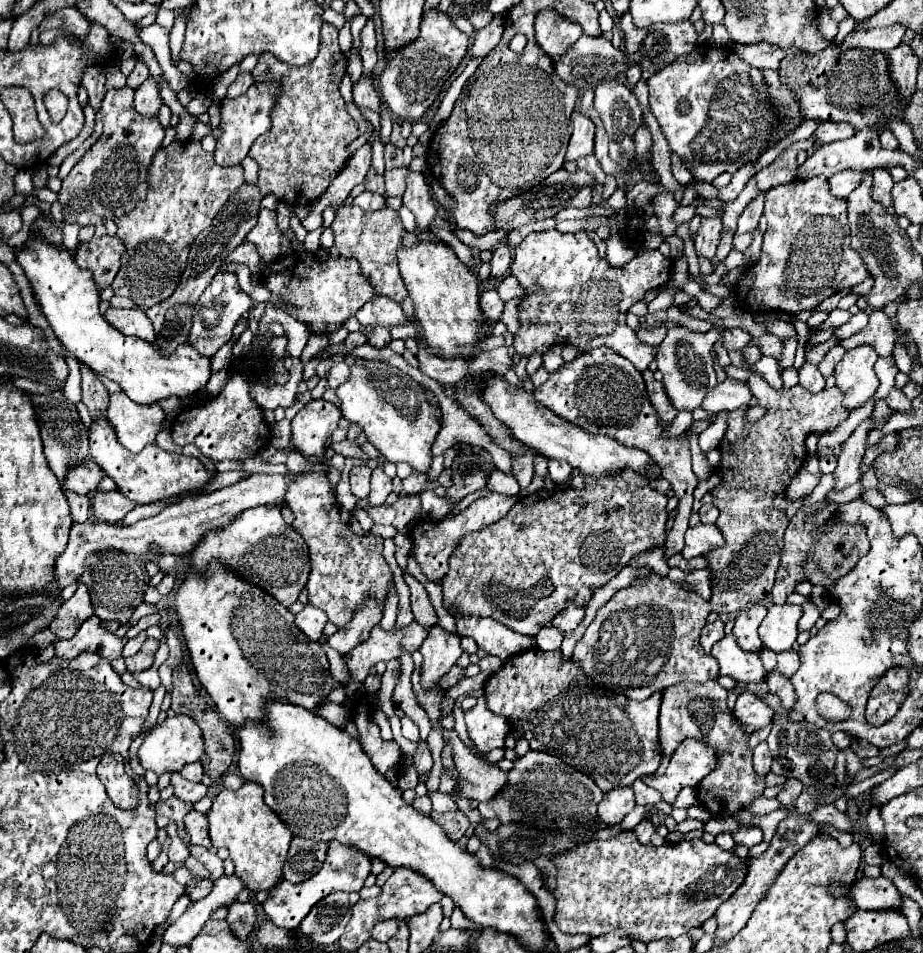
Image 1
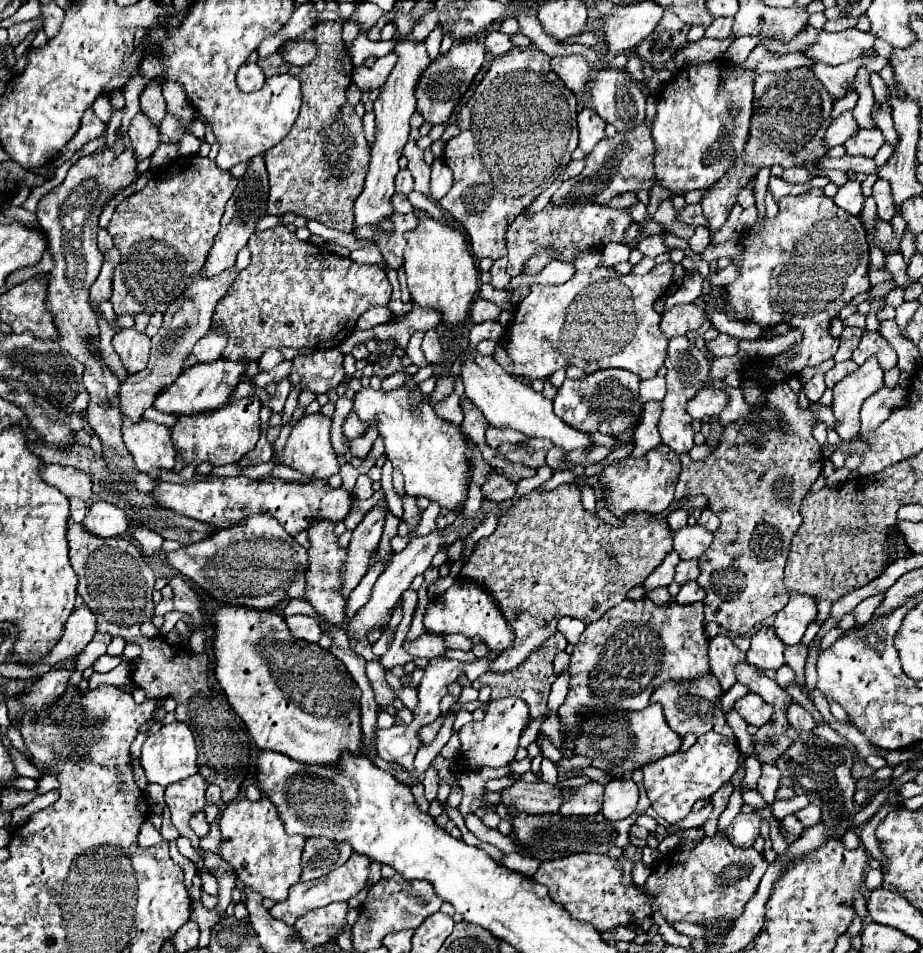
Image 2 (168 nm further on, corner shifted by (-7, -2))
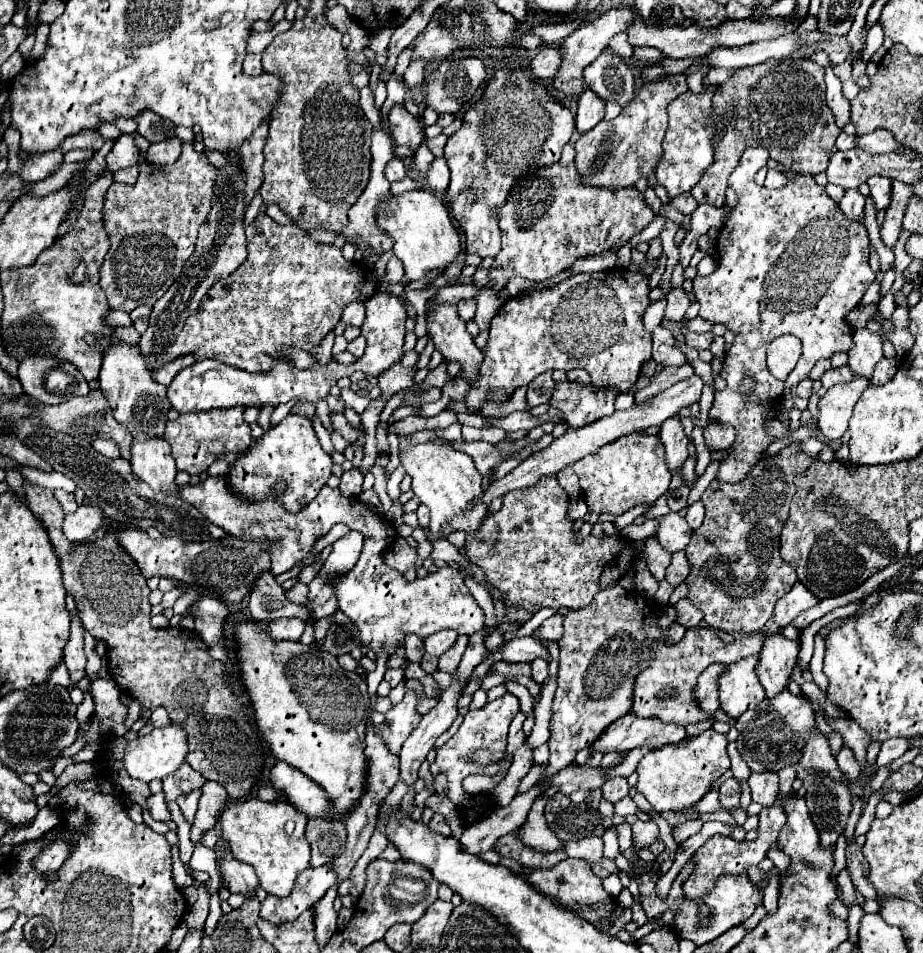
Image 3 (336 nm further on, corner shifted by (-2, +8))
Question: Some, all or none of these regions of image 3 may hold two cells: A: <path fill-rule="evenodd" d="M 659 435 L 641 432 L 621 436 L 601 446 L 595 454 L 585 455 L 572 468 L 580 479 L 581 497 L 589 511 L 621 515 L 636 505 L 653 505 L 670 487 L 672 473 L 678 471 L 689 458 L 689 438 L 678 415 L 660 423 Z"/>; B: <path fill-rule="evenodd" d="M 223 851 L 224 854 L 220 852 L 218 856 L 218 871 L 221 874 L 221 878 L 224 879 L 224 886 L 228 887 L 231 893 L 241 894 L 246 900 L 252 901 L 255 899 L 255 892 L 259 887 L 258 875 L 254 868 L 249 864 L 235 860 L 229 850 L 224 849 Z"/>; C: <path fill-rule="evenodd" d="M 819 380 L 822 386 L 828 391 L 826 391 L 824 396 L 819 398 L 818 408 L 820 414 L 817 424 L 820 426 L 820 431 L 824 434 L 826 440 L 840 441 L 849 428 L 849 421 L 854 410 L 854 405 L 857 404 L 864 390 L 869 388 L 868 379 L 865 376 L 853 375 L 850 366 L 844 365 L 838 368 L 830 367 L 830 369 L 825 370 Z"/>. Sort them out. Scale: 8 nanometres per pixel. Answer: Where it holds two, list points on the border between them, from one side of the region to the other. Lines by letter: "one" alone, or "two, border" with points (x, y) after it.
A: two, border (659, 435), (659, 440), (664, 448), (665, 461), (671, 473)
B: one
C: two, border (853, 375), (845, 381), (834, 383), (827, 389)

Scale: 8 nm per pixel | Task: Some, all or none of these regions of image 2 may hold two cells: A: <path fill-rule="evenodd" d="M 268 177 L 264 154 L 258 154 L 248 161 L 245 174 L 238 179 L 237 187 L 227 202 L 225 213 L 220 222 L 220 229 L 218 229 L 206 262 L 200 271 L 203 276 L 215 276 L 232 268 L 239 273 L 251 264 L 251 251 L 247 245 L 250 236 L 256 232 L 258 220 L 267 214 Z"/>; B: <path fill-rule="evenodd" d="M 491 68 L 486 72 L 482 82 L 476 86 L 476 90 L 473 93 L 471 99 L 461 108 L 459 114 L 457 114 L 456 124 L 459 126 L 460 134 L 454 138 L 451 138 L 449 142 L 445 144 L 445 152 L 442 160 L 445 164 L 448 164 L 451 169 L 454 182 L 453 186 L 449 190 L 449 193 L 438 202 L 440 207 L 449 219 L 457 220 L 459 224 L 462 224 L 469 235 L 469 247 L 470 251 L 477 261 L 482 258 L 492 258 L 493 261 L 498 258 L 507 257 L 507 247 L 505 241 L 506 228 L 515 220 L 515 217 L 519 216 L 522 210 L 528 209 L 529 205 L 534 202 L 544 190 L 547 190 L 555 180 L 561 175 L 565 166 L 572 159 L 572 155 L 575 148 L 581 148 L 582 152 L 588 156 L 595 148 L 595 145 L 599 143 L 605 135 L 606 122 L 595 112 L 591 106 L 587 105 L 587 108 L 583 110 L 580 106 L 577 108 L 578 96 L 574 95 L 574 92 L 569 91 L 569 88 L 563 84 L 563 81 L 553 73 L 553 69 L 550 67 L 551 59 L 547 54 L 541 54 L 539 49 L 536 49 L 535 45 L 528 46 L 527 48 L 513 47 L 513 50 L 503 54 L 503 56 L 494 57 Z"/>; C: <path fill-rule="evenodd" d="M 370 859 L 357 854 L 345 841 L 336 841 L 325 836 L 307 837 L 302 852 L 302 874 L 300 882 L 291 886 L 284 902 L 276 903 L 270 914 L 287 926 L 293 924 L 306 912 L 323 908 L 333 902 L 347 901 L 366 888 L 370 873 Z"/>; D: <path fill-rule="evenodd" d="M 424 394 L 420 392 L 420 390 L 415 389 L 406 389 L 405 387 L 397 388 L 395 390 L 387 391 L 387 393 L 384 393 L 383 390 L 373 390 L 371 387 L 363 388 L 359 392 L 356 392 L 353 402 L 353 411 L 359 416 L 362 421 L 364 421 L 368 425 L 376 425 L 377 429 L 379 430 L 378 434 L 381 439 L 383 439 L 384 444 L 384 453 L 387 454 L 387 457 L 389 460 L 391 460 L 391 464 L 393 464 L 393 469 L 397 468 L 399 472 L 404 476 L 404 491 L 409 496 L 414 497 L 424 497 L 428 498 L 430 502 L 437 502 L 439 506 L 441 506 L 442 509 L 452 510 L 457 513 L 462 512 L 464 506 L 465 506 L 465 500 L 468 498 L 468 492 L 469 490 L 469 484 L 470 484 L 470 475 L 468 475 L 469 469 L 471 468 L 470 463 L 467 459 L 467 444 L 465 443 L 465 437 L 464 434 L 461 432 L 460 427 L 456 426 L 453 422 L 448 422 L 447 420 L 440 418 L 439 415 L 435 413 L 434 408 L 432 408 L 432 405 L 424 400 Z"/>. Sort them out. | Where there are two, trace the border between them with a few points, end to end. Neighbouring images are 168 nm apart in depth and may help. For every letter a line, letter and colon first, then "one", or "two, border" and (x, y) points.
A: two, border (246, 246), (237, 253), (232, 267)
B: two, border (579, 109), (576, 115), (578, 146)
C: two, border (354, 853), (344, 863), (321, 878), (300, 881)
D: one

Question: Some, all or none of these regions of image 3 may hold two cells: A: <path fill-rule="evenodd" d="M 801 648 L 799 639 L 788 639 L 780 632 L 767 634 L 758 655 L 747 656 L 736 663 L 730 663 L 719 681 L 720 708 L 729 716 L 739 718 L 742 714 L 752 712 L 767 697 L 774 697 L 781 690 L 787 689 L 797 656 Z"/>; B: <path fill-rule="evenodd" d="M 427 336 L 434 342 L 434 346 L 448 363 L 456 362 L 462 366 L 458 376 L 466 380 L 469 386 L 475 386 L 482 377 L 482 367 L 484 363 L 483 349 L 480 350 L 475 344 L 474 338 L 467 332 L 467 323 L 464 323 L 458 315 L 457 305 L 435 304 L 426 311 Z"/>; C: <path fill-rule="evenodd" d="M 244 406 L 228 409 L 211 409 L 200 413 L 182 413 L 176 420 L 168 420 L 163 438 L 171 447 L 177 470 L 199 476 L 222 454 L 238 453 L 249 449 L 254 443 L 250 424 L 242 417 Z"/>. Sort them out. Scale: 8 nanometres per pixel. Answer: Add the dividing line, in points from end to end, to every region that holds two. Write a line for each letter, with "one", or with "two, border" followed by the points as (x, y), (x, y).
A: two, border (758, 655), (755, 664), (755, 674), (766, 697)
B: one
C: one

